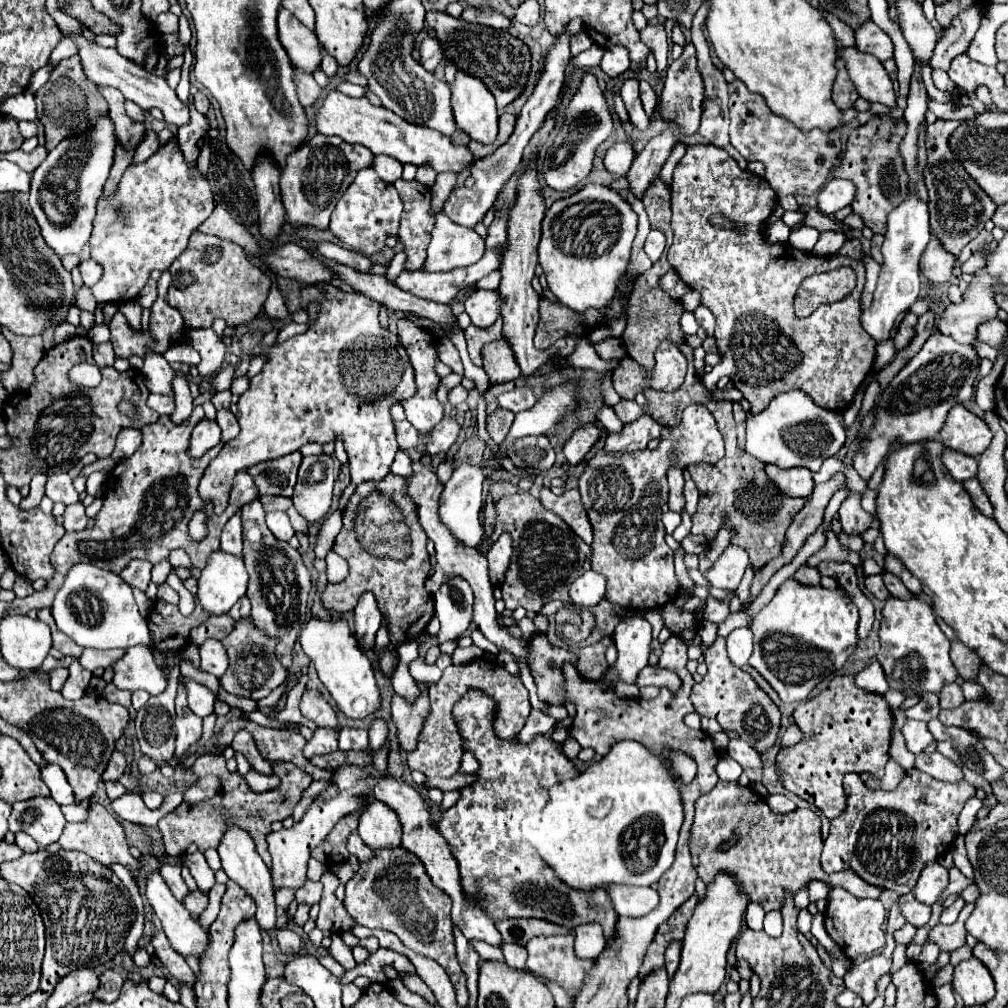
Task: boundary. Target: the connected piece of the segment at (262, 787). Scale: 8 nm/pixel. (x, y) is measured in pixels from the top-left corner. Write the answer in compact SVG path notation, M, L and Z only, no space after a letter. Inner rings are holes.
M254 769L248 771L248 775L244 775L246 783L250 785L250 789L254 793L264 793L264 791L272 791L280 785L280 777L278 775L262 775L262 773L256 773Z

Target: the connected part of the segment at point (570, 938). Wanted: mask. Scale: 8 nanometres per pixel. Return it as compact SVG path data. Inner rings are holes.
M554 935L554 937L534 937L526 943L528 949L528 961L526 969L532 971L534 975L542 977L544 981L556 981L568 995L570 999L576 999L584 977L590 973L590 969L596 965L596 959L580 959L574 951L574 935Z

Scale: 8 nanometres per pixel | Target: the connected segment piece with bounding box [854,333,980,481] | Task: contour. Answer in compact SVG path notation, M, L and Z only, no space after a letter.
M930 335L920 353L886 385L884 395L876 405L876 423L862 443L862 451L854 457L854 469L864 481L870 481L874 469L886 457L894 441L912 443L920 439L934 439L942 429L946 413L954 405L964 405L974 393L980 357L974 347L962 347L944 335Z

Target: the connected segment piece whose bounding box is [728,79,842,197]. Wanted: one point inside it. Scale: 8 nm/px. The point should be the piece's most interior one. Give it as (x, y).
(796, 162)

